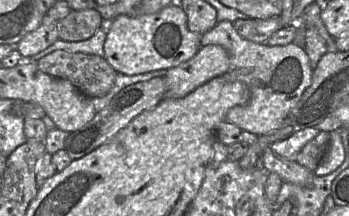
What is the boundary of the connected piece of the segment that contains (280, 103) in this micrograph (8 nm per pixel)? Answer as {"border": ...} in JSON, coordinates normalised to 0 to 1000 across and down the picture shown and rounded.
{"border":[[[639,93],[596,148],[579,162],[576,213],[630,208],[653,245],[662,343],[673,366],[699,380],[716,417],[716,458],[699,486],[679,486],[659,500],[648,523],[648,560],[679,588],[728,616],[734,625],[762,625],[805,588],[834,509],[854,481],[868,426],[894,380],[897,319],[874,231],[842,199],[817,213],[771,213],[762,199],[731,199],[693,176],[673,139],[670,111]]]}

